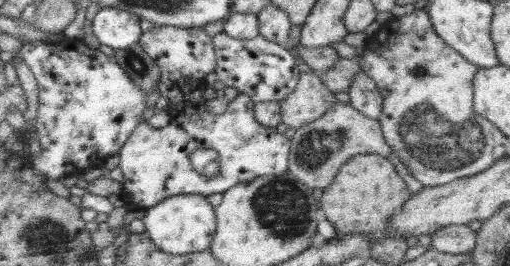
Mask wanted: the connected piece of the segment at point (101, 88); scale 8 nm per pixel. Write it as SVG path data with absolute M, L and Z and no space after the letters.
M65 37L62 40L57 42L55 41L39 41L29 42L24 45L23 49L23 58L27 65L32 69L36 79L38 80L38 85L40 87L39 95L39 107L37 114L37 125L38 134L40 139L40 147L42 148L41 153L34 158L33 164L34 169L40 172L41 177L45 178L47 181L57 181L60 177L64 175L82 175L85 171L91 169L101 169L103 168L104 163L107 163L109 157L117 155L119 151L125 147L125 143L129 141L129 137L133 135L133 131L137 129L137 125L141 125L141 122L145 119L145 111L147 111L147 95L145 95L145 90L136 82L127 75L124 67L121 67L117 63L115 57L109 57L101 51L101 49L93 49L89 47L83 39L74 39Z

